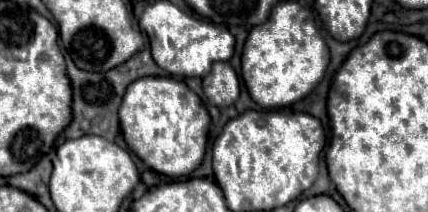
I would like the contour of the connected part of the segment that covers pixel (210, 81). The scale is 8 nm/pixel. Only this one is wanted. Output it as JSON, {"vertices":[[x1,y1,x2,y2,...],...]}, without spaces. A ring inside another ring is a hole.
{"vertices":[[214,63,212,71,204,77,204,93,212,105,218,109,236,103,240,93,240,81,230,63]]}

